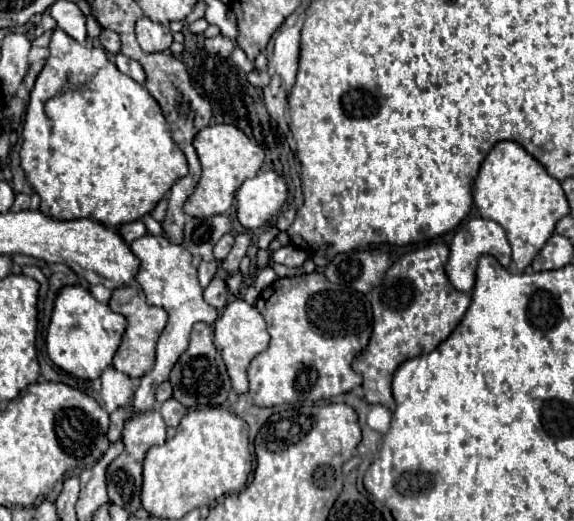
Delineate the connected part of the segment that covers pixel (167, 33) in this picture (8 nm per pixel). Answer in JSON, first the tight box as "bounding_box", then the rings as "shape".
{"bounding_box":[135,18,173,52],"shape":[[[149,18],[137,20],[135,32],[137,32],[137,42],[143,52],[165,52],[173,44],[171,30]]]}

